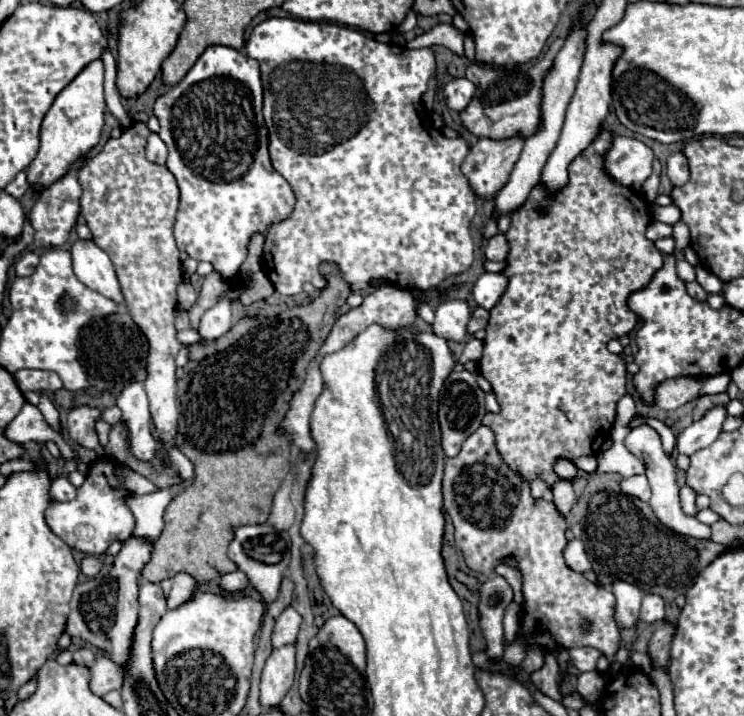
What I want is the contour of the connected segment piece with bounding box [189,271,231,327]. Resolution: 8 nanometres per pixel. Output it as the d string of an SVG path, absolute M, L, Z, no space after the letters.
M213 271L211 275L207 275L207 277L203 279L199 299L197 299L197 303L189 309L191 327L197 327L197 325L199 325L199 319L201 319L201 315L205 313L205 309L209 309L209 307L217 301L217 297L227 291L229 281L231 281L231 279L223 277L219 271Z

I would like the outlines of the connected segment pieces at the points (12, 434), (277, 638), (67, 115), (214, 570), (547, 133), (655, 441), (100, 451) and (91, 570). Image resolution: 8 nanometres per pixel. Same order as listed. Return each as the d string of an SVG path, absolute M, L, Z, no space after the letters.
M25 403L25 405L21 407L21 411L17 413L17 417L7 423L7 427L5 427L5 437L7 437L9 441L13 441L13 443L27 443L27 441L43 443L43 441L51 439L51 441L55 441L55 443L59 445L59 449L61 449L61 453L65 455L67 461L75 461L75 463L77 463L77 471L79 471L81 475L87 475L87 473L89 473L89 465L83 463L83 461L77 457L73 445L67 443L57 431L53 431L53 429L47 425L47 421L43 419L41 411L39 411L37 407L33 407L33 405L29 405L29 403Z
M289 605L289 607L277 617L277 621L275 621L273 635L271 635L273 647L287 645L287 643L295 643L297 633L299 633L299 627L301 627L301 615L295 611L295 607Z
M95 59L91 61L53 101L51 109L47 111L43 125L41 125L41 147L37 157L27 167L29 183L49 187L57 179L61 179L69 165L89 153L97 143L103 129L103 117L105 117L105 97L103 97L103 61Z
M323 263L323 265L319 267L319 271L321 271L321 275L325 277L327 287L323 287L321 293L319 293L319 297L315 297L309 305L303 305L303 307L297 307L297 309L287 309L287 311L285 311L285 317L267 317L259 327L251 329L251 331L249 331L241 341L237 341L235 345L227 347L227 349L221 351L221 353L215 353L215 355L211 355L211 357L205 357L205 359L201 359L201 361L191 361L191 363L187 365L187 379L189 379L189 383L187 383L185 393L183 393L181 399L179 399L179 401L181 401L181 417L179 417L179 431L177 431L177 447L179 447L179 451L193 463L193 467L195 467L195 481L193 481L189 487L185 487L185 489L167 505L165 515L163 515L165 527L163 527L159 539L157 539L155 545L153 545L151 561L149 561L149 563L145 565L145 569L141 571L143 579L147 579L147 581L151 581L151 583L161 583L163 579L171 579L171 577L173 577L175 573L179 573L179 571L187 571L187 573L191 573L197 581L203 583L203 581L209 581L209 579L213 579L213 577L219 577L221 573L235 571L237 565L233 565L233 561L229 561L229 557L227 557L227 545L229 545L229 541L233 539L233 529L237 529L237 527L241 527L241 525L255 525L255 523L265 523L265 521L267 521L267 517L269 517L269 513L271 513L273 495L275 495L275 491L279 489L281 481L285 479L285 475L287 475L289 469L291 469L291 465L289 465L289 441L287 441L285 437L277 435L275 431L277 431L277 427L279 427L283 415L285 415L287 409L289 409L291 395L299 389L301 381L305 379L305 369L307 369L309 361L313 359L313 355L315 355L317 349L321 347L321 341L325 341L325 337L327 337L327 333L329 333L329 329L331 329L333 321L335 321L335 315L333 315L335 309L341 307L341 305L345 303L347 295L349 295L349 283L341 277L341 271L339 271L339 267L337 267L335 263Z
M575 29L569 33L569 37L565 39L565 45L561 47L561 51L555 55L553 59L553 67L549 71L549 75L543 81L543 99L541 99L541 125L537 127L537 131L525 139L525 147L521 151L519 161L515 163L509 181L499 189L499 193L495 195L495 211L493 217L499 219L503 215L513 213L515 209L519 209L523 205L523 201L527 199L529 191L533 189L533 185L539 183L543 167L551 155L551 151L557 145L561 127L563 127L563 119L565 119L565 111L569 105L569 99L575 93L575 85L579 79L579 69L583 63L583 51L585 51L585 31Z
M639 425L635 429L629 431L629 435L625 437L625 447L629 453L633 453L637 459L641 459L645 463L645 475L649 479L649 485L651 485L651 509L653 513L657 515L657 519L667 525L669 529L673 529L675 533L681 533L681 535L689 535L689 537L695 537L695 539L709 539L711 537L711 527L697 521L695 517L687 517L683 511L681 511L681 505L679 505L679 487L677 487L677 481L675 481L675 465L671 463L669 455L663 451L661 447L661 439L657 435L655 429L651 429L649 425Z
M85 405L73 407L67 417L67 433L77 445L95 451L97 459L103 459L105 449L99 443L97 433L95 433L95 421L99 421L99 419L101 419L101 411L93 409L93 407L85 407Z
M87 555L83 561L81 561L81 571L83 571L83 575L95 575L95 573L99 573L99 569L101 569L101 561L97 559L97 557L93 557L93 555Z

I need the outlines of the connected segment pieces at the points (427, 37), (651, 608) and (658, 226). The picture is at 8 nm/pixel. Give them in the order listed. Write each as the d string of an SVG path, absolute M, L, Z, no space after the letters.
M439 23L429 31L417 35L415 39L407 41L407 47L421 49L421 47L433 47L433 45L447 45L453 53L465 53L461 45L461 37L465 35L453 23Z
M655 593L645 595L643 597L643 603L641 603L639 619L647 621L647 623L665 619L665 601L663 601L663 597L661 595L655 595Z
M653 221L649 225L649 229L647 229L647 237L651 241L657 241L661 237L671 237L671 233L673 233L673 227L671 225L665 225L665 223L659 223L659 221Z

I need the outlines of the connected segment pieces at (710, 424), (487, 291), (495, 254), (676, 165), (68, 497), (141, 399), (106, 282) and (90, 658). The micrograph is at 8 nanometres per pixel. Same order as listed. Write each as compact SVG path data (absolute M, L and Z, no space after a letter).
M723 405L711 407L699 421L693 421L687 429L683 429L677 437L677 451L683 455L693 455L697 449L711 445L721 433L721 425L727 417L727 409Z
M483 273L473 287L473 297L479 307L491 311L495 303L501 299L505 287L507 287L507 277L503 273Z
M495 235L487 241L487 247L485 247L485 257L489 261L505 261L509 253L509 247L507 247L507 239L505 235Z
M675 153L667 159L667 175L673 187L683 187L689 181L689 165L683 153Z
M57 477L49 493L51 493L51 501L73 501L75 499L75 487L69 483L67 477Z
M127 385L117 395L117 407L121 409L121 419L129 431L129 451L139 461L151 461L155 457L157 443L151 435L151 413L147 407L147 395L143 385Z
M77 239L71 247L71 259L73 259L73 271L83 285L117 303L123 303L113 263L109 255L101 247L97 247L93 239L87 241Z
M81 647L81 649L73 651L73 663L77 663L77 665L83 665L83 667L91 669L91 667L95 665L95 655L93 655L93 651L91 651L91 649Z

